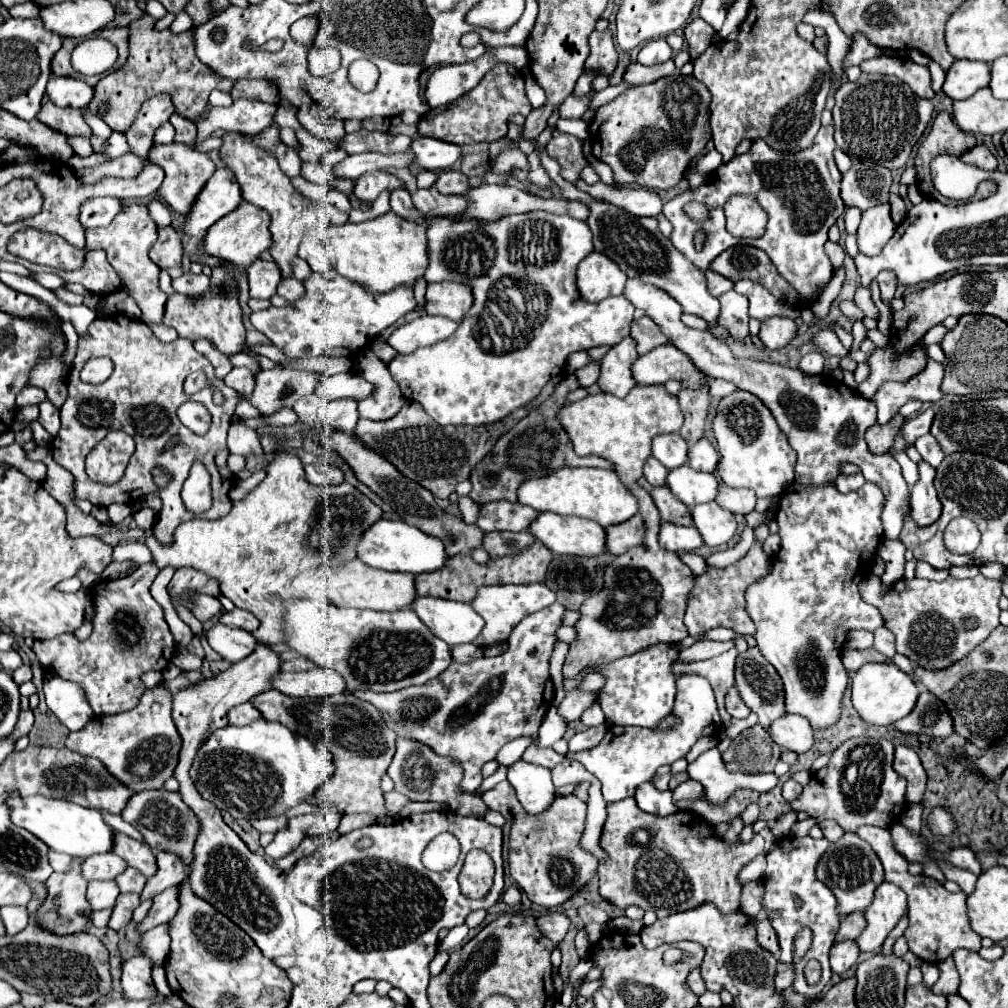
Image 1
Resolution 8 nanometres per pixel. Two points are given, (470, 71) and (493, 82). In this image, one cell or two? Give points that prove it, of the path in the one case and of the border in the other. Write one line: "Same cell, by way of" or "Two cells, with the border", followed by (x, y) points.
Two cells, with the border (461, 97), (468, 94), (475, 86), (478, 86), (479, 82), (493, 68), (499, 65), (515, 66), (518, 70)

